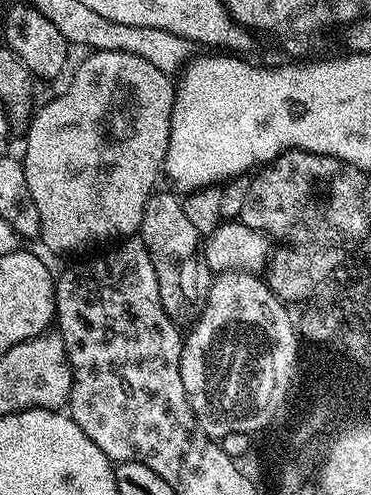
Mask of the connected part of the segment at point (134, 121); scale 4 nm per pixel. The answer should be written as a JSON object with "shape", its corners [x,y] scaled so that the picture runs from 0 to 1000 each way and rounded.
{"shape":[[[251,103],[237,113],[240,117],[199,143],[186,174],[146,204],[127,206],[113,220],[108,214],[65,263],[70,269],[62,331],[73,354],[73,378],[84,386],[84,402],[94,402],[94,418],[105,418],[105,442],[111,444],[105,487],[113,487],[143,511],[197,511],[205,503],[229,503],[237,495],[267,493],[270,487],[305,491],[318,483],[356,481],[380,457],[391,412],[399,410],[402,398],[412,396],[426,380],[423,356],[429,360],[437,356],[445,315],[450,313],[472,186],[472,172],[458,149],[429,143],[429,135],[418,135],[418,127],[396,127],[396,119],[375,119],[375,111],[353,111],[350,107]]]}

